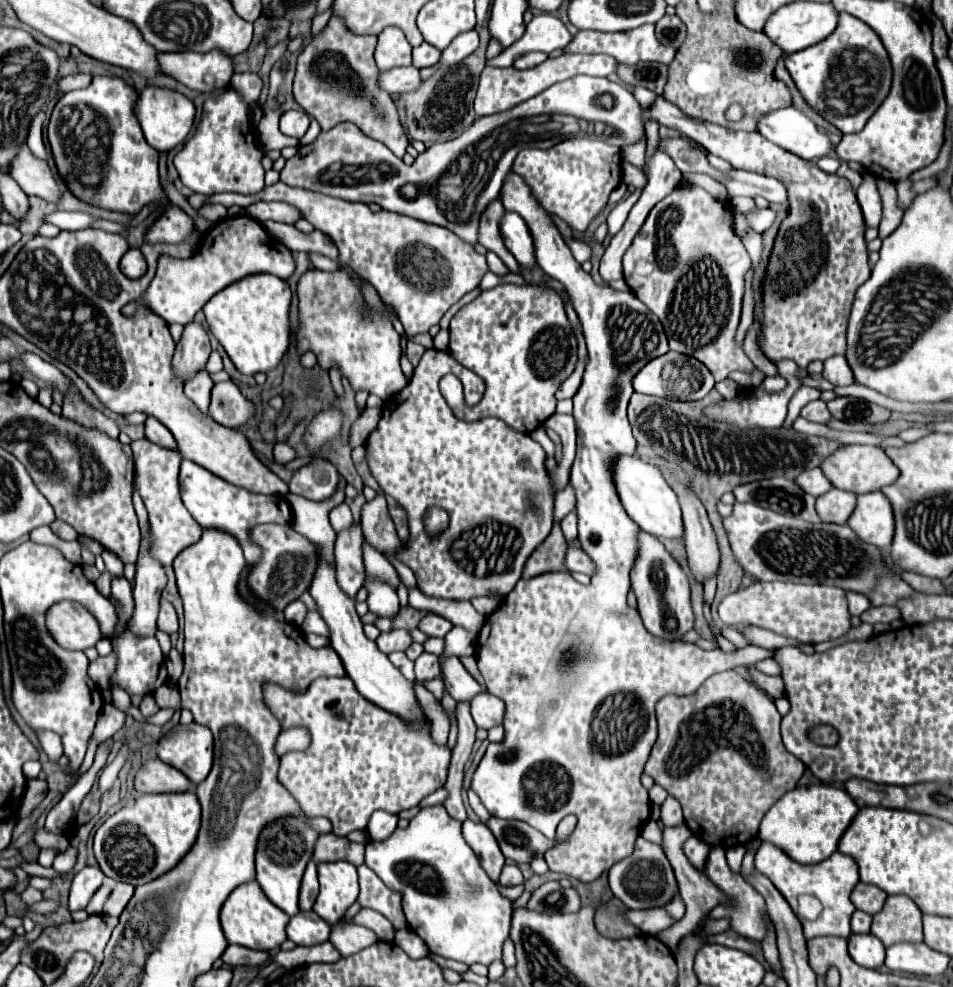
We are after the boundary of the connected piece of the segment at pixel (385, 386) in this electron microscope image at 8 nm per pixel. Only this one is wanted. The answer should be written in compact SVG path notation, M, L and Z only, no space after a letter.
M306 272L298 282L298 310L300 354L312 350L324 370L338 364L354 392L366 390L388 400L388 396L394 396L408 384L400 370L402 348L398 332L386 318L366 306L358 286L346 272Z

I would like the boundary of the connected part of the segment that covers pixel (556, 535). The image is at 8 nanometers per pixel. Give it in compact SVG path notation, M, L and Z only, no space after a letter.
M560 522L554 524L552 532L548 538L532 552L524 566L524 578L538 576L540 572L550 572L550 570L564 570L564 548L568 548L564 534L560 530Z

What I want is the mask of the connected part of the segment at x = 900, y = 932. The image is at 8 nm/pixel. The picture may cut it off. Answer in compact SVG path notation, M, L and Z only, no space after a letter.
M888 896L884 908L874 916L872 922L872 934L882 940L882 944L888 948L898 942L924 942L922 936L922 912L916 906L916 902L908 896Z

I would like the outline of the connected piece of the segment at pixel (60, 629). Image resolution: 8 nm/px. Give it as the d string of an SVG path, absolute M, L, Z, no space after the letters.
M58 602L48 610L48 630L68 650L86 650L102 638L98 620L78 602Z

